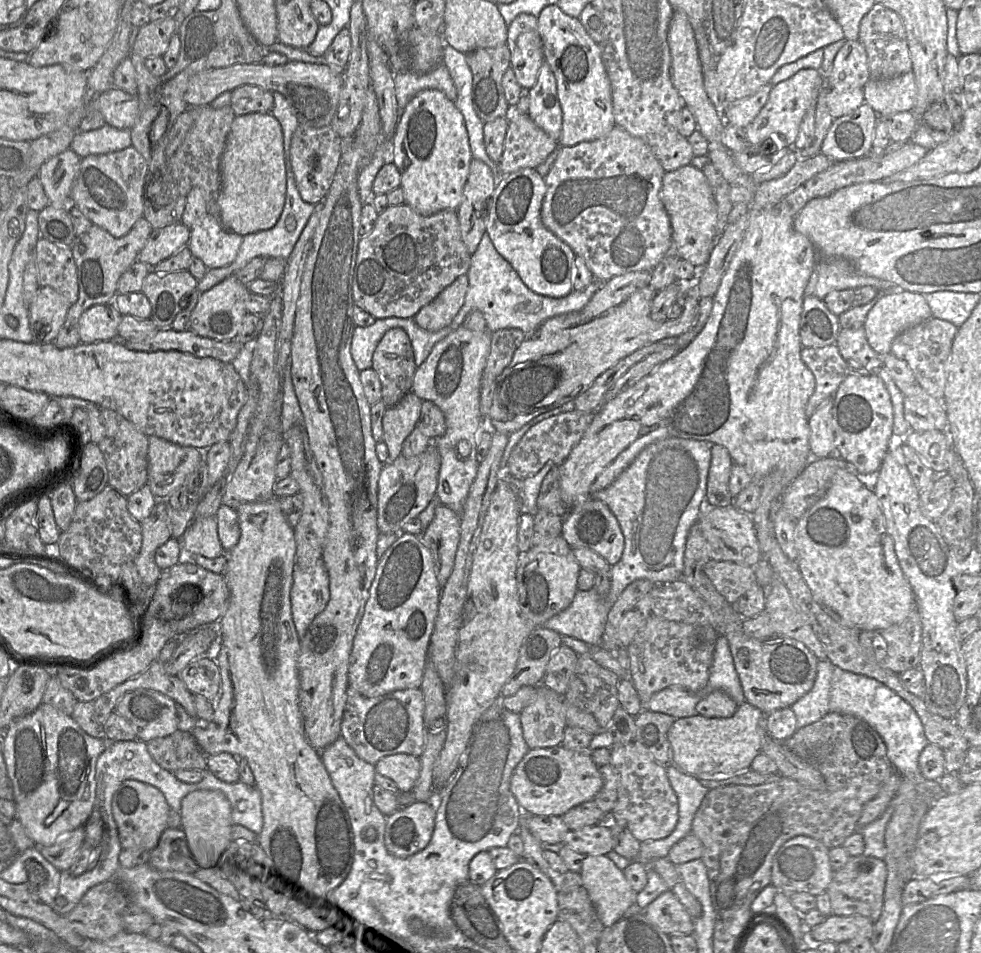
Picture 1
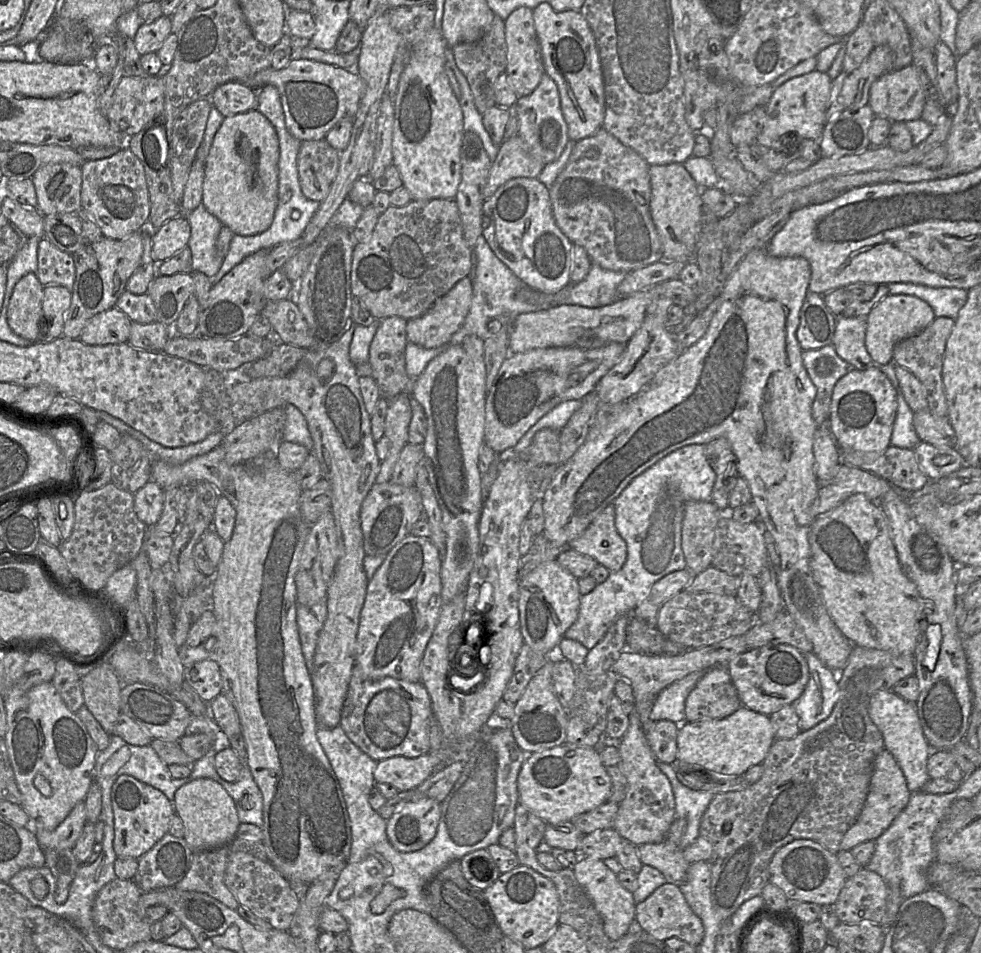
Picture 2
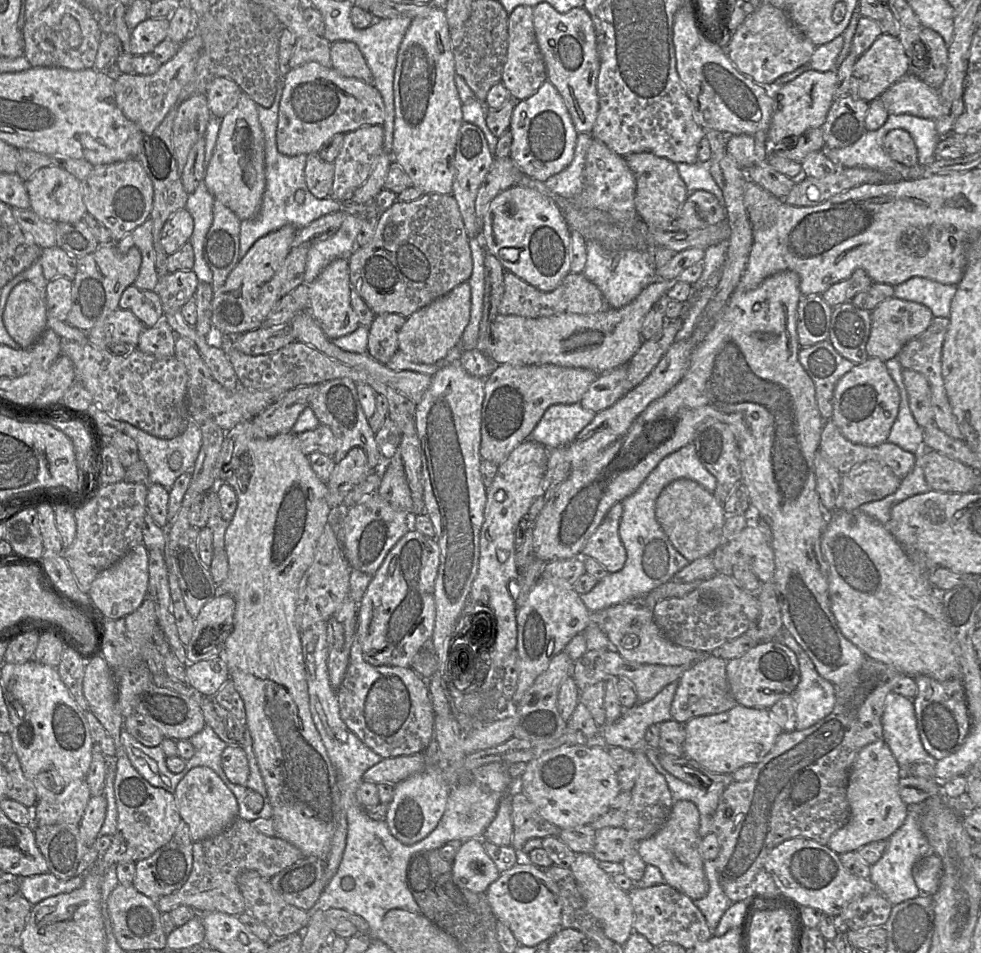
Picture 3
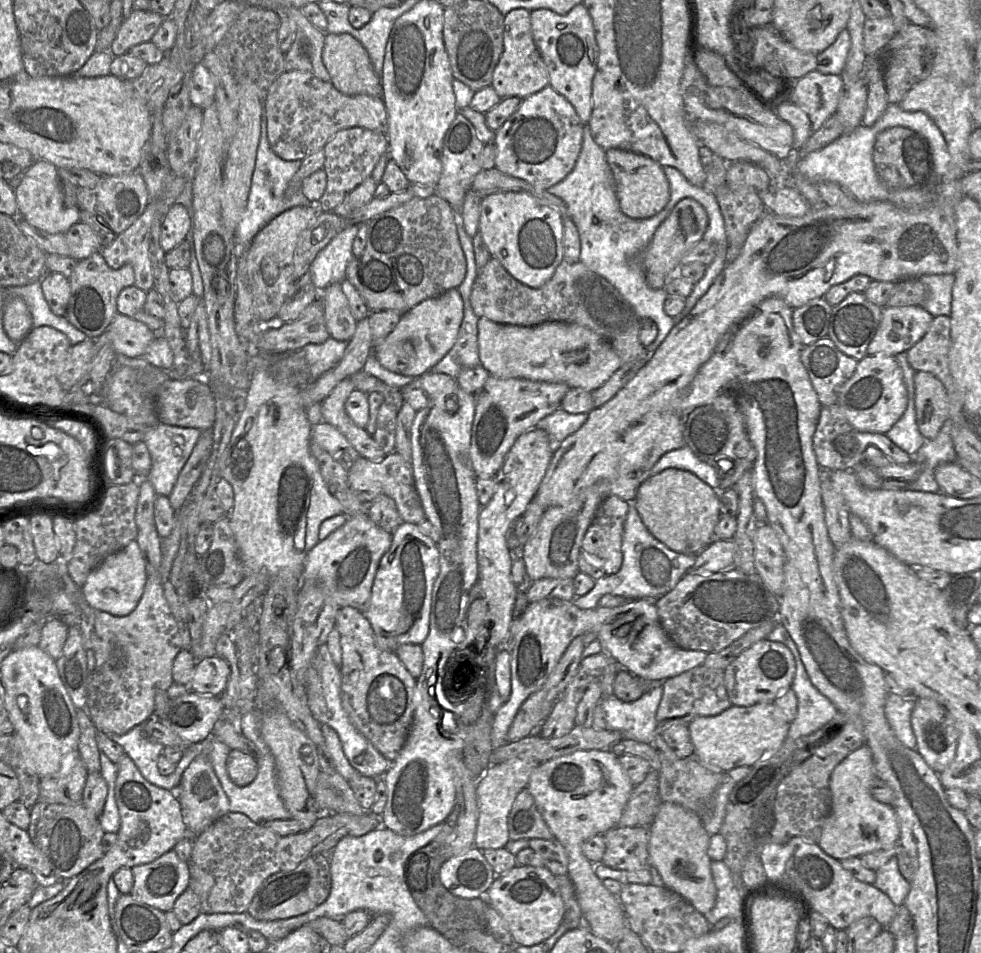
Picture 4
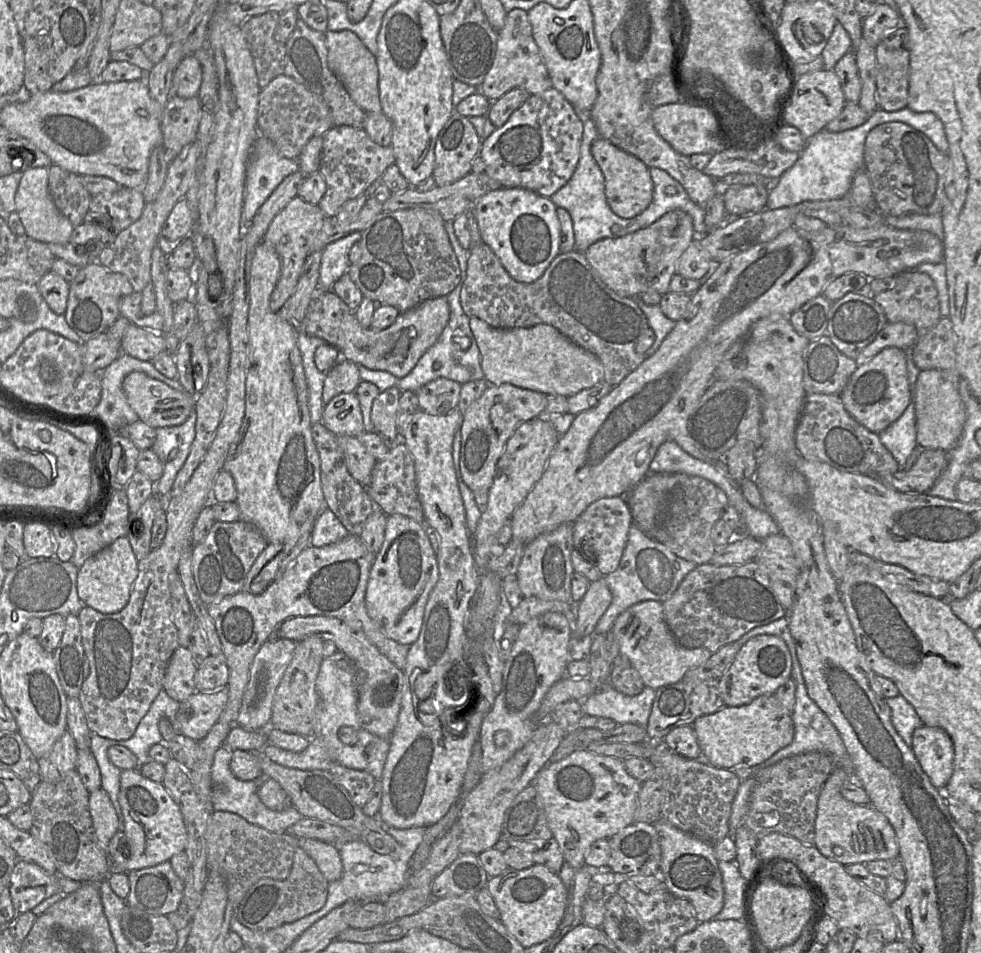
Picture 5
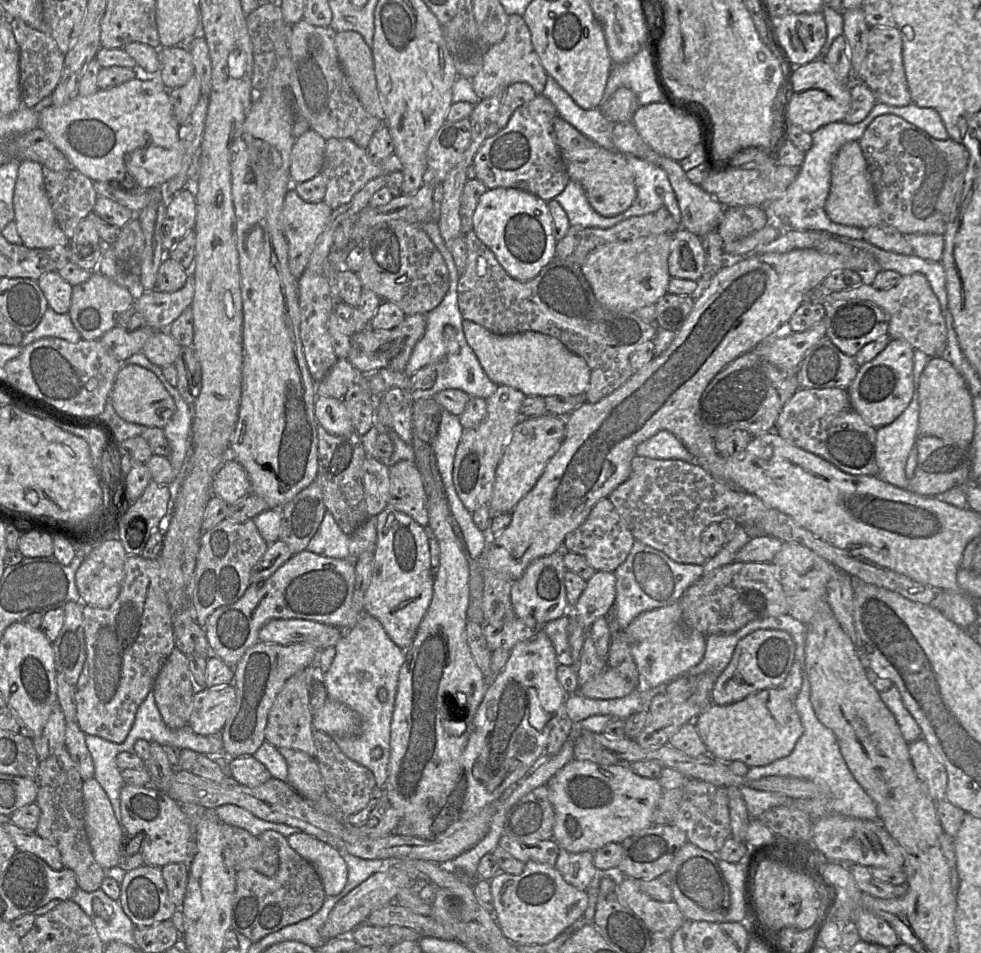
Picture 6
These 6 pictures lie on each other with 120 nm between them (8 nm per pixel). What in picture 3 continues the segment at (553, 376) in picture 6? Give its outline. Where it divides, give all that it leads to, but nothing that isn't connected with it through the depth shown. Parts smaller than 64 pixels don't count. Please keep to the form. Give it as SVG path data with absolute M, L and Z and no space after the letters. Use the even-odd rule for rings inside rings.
M656 281L629 304L595 314L561 313L537 318L499 314L491 325L492 344L487 356L496 366L555 364L591 369L598 375L627 365L643 343L641 328L645 316L675 282Z

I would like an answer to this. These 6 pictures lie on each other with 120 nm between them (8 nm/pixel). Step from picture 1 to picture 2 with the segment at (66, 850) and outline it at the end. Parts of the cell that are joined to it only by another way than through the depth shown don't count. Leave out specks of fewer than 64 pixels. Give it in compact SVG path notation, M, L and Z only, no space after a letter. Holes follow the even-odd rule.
M81 801L54 830L33 830L42 850L72 849L80 837L86 821L85 802Z

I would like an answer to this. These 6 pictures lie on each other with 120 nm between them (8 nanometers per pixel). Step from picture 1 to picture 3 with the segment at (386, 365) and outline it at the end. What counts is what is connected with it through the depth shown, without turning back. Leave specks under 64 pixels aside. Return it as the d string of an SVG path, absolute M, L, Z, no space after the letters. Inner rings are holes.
M397 313L376 315L369 328L367 353L387 365L398 349L398 335L406 318Z

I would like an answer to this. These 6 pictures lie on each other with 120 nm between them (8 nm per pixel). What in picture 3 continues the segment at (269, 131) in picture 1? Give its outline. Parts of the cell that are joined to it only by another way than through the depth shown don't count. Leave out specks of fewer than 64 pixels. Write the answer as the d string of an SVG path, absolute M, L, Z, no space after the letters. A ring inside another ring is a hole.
M241 93L237 106L221 120L212 158L206 166L204 182L213 197L243 220L255 218L266 189L265 137L259 122L257 104Z

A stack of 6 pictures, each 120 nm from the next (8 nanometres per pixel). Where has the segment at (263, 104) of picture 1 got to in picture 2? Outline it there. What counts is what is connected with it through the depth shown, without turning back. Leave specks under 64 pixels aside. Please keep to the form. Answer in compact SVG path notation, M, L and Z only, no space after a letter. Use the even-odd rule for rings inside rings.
M229 81L218 86L210 100L224 117L230 117L257 109L258 92L244 83Z

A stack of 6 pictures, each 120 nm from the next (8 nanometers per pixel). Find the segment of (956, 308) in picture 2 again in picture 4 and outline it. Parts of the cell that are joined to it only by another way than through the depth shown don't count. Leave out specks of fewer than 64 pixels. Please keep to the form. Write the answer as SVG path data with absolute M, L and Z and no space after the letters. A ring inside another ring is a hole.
M926 274L918 277L918 279L927 289L927 299L922 307L934 317L950 317L955 274Z

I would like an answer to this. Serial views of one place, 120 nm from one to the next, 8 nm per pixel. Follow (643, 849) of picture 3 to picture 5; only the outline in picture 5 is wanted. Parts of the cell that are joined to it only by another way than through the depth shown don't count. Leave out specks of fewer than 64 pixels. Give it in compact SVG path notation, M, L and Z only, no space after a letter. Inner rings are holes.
M663 818L654 825L660 836L660 870L664 874L665 888L691 903L699 923L714 919L724 906L724 887L713 846Z

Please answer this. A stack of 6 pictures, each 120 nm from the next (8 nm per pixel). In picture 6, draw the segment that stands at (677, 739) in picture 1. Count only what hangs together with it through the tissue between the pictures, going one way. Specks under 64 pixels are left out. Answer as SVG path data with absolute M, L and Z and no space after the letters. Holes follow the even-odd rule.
M781 686L768 688L734 704L709 704L694 723L708 754L716 760L740 761L748 767L765 766L788 756L803 733L794 699Z

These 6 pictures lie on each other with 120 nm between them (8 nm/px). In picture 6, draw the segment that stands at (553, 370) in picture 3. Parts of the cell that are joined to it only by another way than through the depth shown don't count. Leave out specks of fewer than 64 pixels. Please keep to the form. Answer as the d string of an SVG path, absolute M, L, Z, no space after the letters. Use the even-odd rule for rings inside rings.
M499 385L496 391L486 399L486 419L474 428L464 428L453 464L453 483L457 495L471 513L483 505L489 505L496 469L507 441L515 426L522 419L527 418L521 415L521 406L526 397L522 391L514 387Z

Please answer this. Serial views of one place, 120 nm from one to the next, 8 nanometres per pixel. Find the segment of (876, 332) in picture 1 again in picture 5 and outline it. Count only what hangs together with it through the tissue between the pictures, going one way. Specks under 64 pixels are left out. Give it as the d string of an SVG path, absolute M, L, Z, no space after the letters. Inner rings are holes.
M887 322L875 339L866 346L857 357L857 365L859 366L868 362L879 352L888 347L910 350L917 342L918 337L917 329L912 324Z

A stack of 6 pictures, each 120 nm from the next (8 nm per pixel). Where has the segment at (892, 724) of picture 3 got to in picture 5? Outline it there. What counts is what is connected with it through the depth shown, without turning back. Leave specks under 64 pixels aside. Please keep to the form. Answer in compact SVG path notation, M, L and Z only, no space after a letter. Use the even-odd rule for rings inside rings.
M903 696L887 698L886 703L891 710L891 721L895 730L903 741L911 747L913 733L923 725L923 722L913 706Z

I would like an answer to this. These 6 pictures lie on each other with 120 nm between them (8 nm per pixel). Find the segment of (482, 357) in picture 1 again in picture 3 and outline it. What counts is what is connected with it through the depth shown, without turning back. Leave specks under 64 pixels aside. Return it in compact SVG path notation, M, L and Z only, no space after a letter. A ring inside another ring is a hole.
M455 362L439 369L433 376L429 388L416 408L416 430L421 443L422 484L425 513L435 529L435 539L440 548L440 564L435 582L435 625L430 647L435 653L437 669L427 680L435 715L451 716L450 703L444 683L447 653L455 625L469 599L472 584L478 574L480 558L480 531L484 522L487 489L481 477L481 423L485 398L485 379L469 374Z

